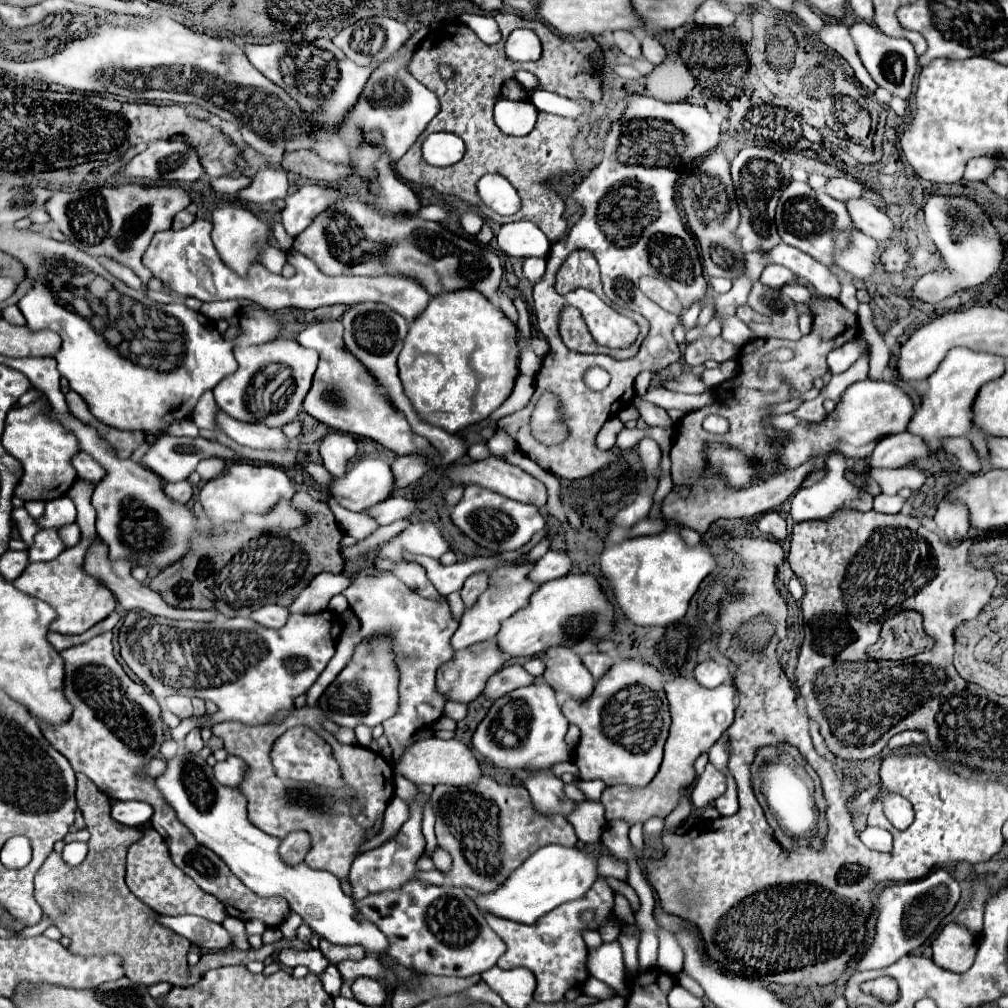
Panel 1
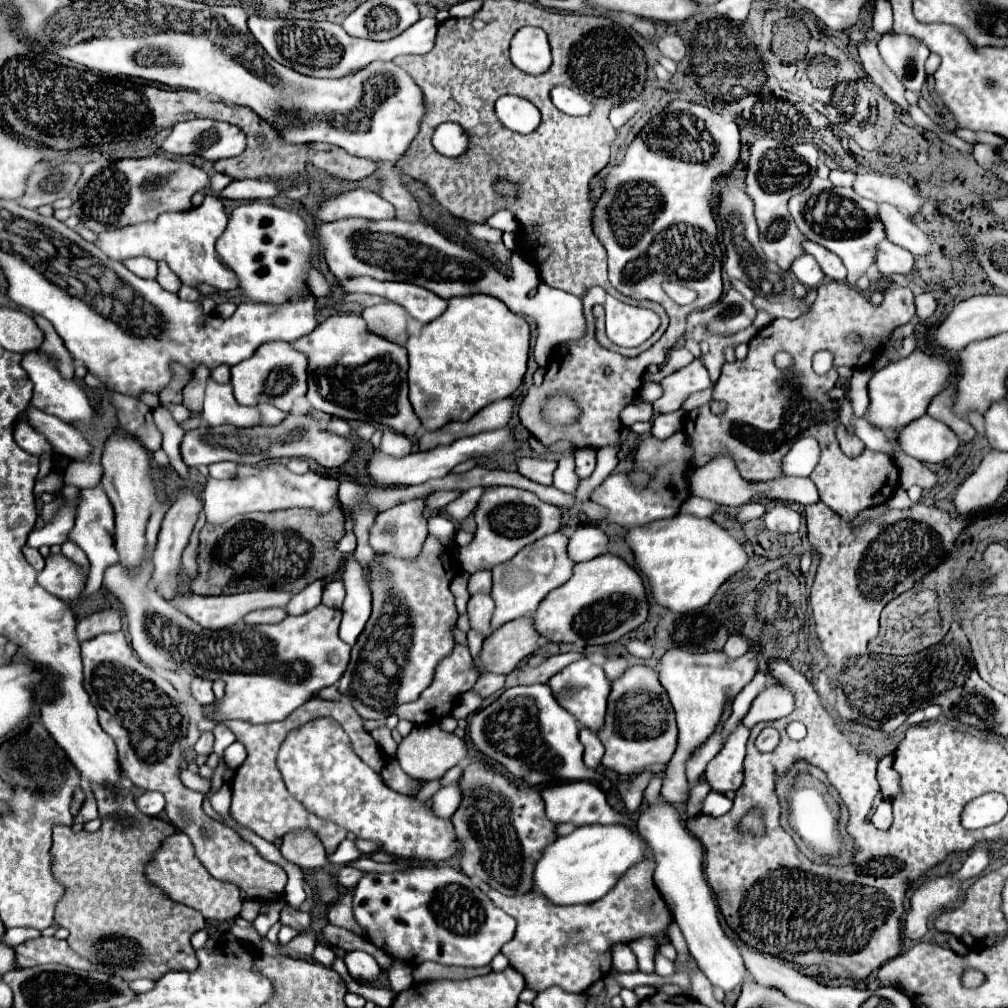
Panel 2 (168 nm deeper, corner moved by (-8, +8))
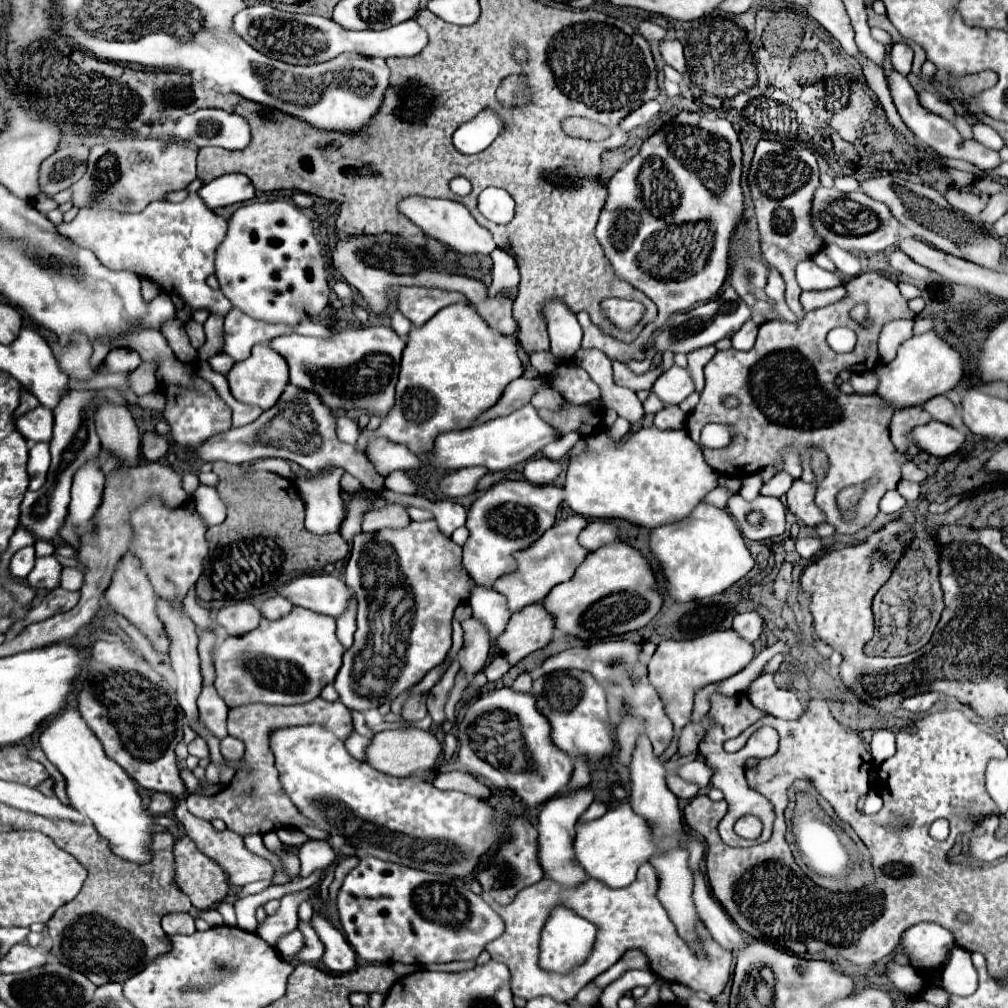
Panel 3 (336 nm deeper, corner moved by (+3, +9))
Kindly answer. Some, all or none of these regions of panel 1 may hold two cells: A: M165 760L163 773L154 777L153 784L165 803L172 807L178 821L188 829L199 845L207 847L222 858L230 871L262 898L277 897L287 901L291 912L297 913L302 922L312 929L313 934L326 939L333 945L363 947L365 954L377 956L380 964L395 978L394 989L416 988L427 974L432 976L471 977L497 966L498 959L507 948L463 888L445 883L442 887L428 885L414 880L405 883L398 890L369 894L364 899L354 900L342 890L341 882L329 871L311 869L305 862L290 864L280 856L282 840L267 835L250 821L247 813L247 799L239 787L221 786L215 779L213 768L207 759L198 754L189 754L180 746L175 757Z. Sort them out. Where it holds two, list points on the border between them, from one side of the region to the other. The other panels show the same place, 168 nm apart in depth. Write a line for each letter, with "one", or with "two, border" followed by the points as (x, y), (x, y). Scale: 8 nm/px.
A: two, border (355, 900), (357, 909), (388, 940), (387, 952), (403, 966), (411, 966), (425, 975)

